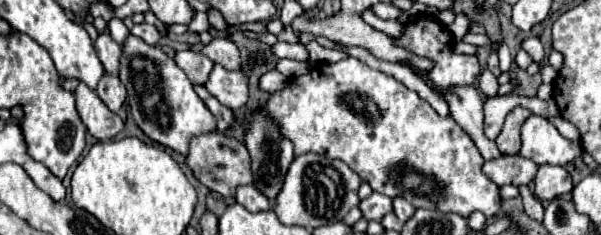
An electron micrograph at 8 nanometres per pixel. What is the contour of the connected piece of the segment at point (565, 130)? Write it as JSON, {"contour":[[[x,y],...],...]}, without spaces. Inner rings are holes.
{"contour":[[[562,116],[551,117],[548,120],[560,130],[560,134],[565,138],[572,141],[576,141],[580,138],[580,133],[576,126],[570,124],[570,122],[566,122],[566,120],[562,120]]]}

